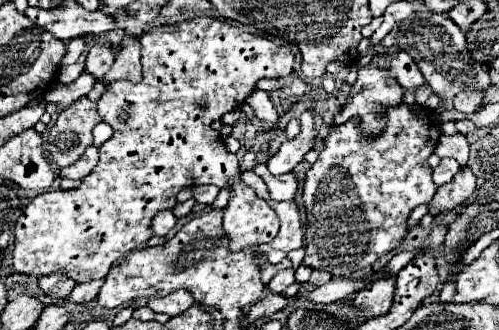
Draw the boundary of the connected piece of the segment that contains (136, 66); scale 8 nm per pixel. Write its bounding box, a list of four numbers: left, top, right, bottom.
[103,45,141,85]

